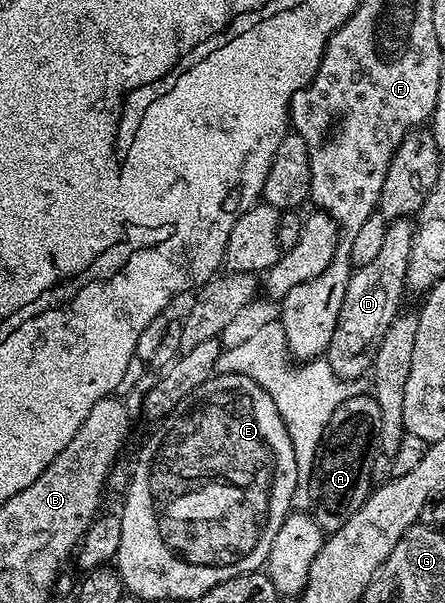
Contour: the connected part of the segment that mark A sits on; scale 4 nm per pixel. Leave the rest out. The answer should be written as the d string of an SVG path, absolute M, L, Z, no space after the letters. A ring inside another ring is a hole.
M349 394L348 399L334 409L334 417L330 417L328 427L318 441L320 452L308 479L308 491L312 494L310 511L325 532L331 533L346 525L346 521L350 521L353 513L368 499L369 491L373 490L374 444L379 433L380 410L378 401L371 394Z

